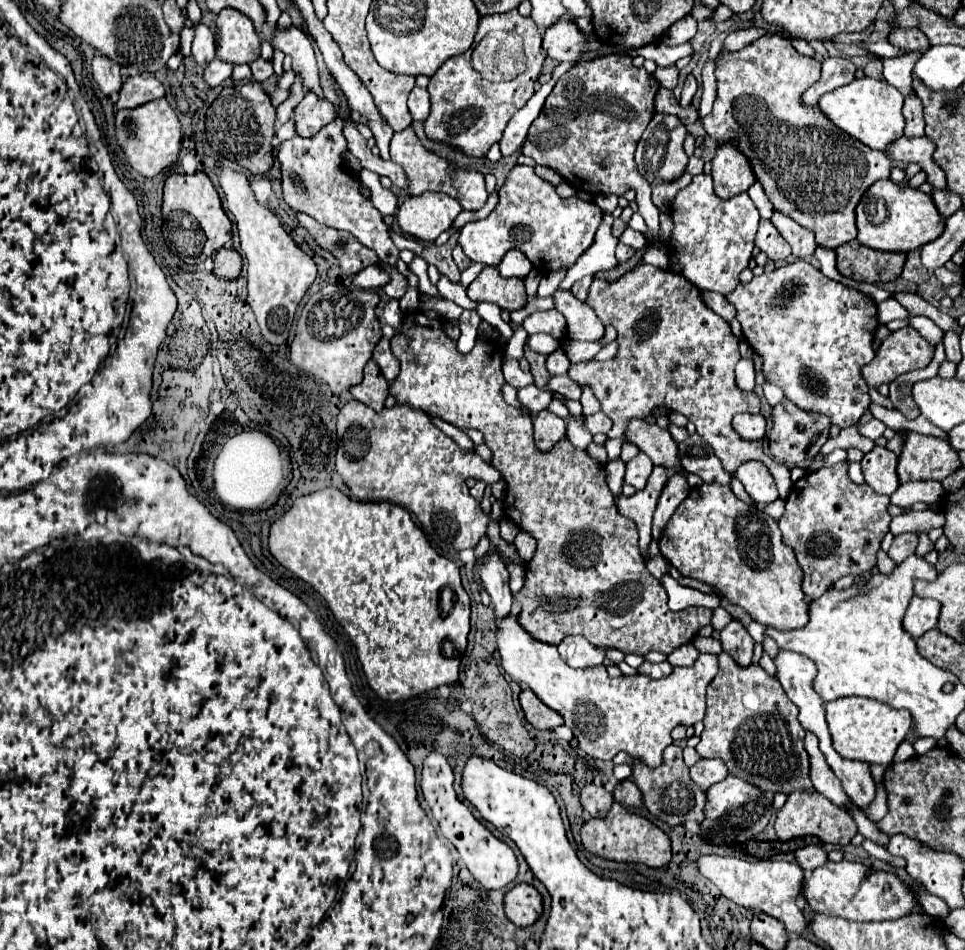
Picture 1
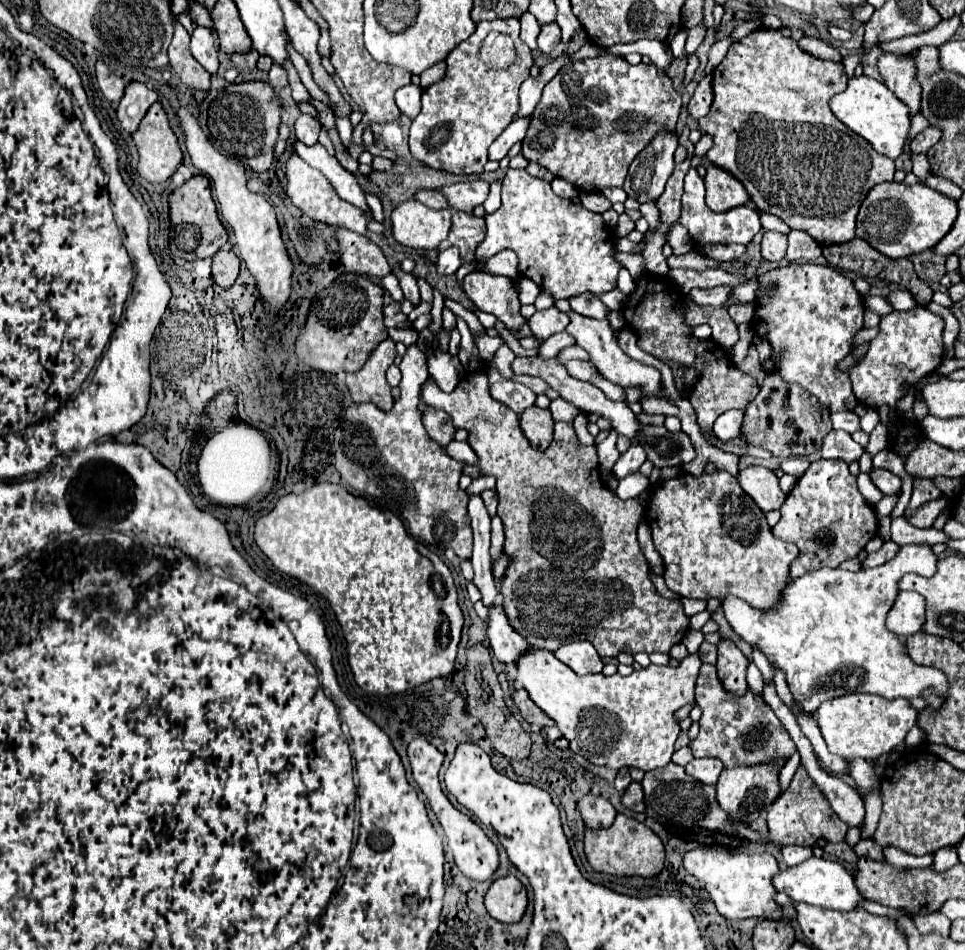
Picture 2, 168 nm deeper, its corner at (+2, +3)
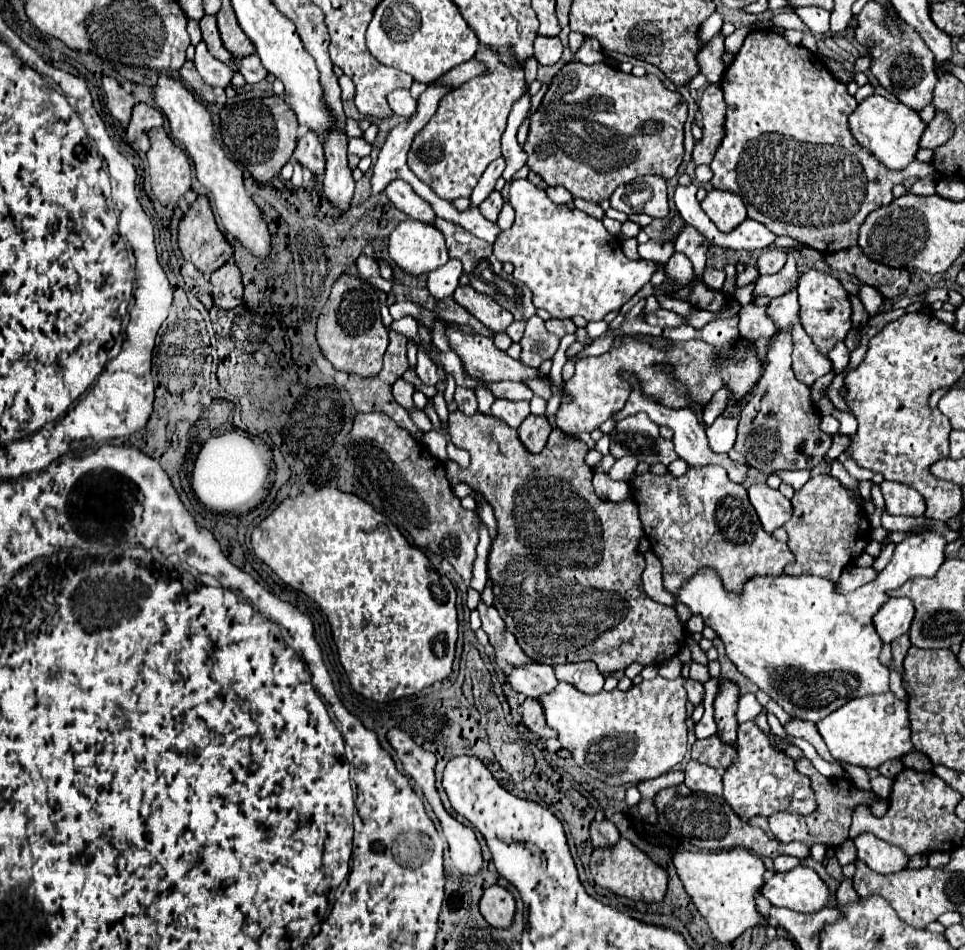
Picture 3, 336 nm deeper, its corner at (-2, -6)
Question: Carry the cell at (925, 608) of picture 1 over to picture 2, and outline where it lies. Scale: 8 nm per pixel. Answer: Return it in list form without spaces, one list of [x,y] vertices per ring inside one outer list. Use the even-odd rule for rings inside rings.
[[[898,592],[894,606],[886,616],[886,628],[896,636],[910,636],[922,630],[924,598],[918,592]]]

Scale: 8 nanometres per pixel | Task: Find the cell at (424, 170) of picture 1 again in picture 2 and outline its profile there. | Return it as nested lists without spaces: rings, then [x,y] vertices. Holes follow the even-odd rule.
[[[460,182],[452,186],[444,186],[440,190],[442,194],[446,194],[450,206],[462,212],[472,212],[474,206],[484,204],[484,200],[488,198],[490,184],[488,182]]]

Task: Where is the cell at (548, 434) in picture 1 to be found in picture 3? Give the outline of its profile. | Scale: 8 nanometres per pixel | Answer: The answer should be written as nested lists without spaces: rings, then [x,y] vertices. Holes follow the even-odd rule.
[[[528,415],[522,425],[518,427],[518,435],[520,435],[520,441],[524,443],[524,447],[530,451],[530,453],[540,453],[546,443],[548,443],[548,435],[552,431],[552,425],[548,423],[548,419],[542,415]]]

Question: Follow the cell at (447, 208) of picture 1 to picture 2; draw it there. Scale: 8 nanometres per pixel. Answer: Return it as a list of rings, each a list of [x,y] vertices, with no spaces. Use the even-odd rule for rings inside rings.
[[[418,200],[402,202],[392,212],[392,236],[398,244],[414,250],[436,250],[448,238],[450,212],[430,210]]]

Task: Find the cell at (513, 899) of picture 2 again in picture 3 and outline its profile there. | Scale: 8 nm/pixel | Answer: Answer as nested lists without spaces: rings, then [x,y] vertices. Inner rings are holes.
[[[492,885],[484,891],[484,895],[480,899],[480,911],[492,927],[508,929],[512,925],[514,913],[516,913],[514,895],[500,885]]]

